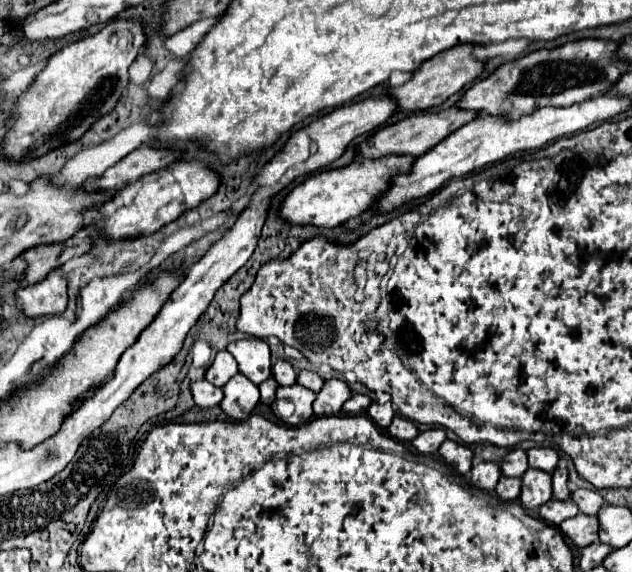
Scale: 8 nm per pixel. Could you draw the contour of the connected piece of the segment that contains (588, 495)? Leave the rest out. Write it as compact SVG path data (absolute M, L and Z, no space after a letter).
M576 489L572 491L570 499L578 505L578 511L584 515L596 515L598 509L604 505L604 499L590 489Z

